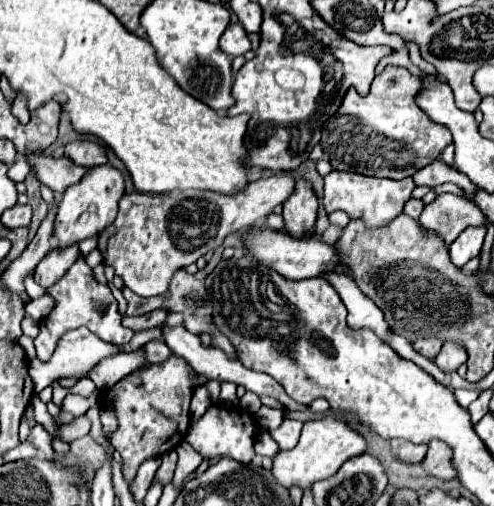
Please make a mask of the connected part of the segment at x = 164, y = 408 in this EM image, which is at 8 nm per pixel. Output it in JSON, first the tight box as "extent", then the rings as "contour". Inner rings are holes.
{"extent":[102,355,194,483],"contour":[[[172,355],[164,363],[142,367],[136,373],[122,377],[110,389],[104,389],[102,401],[104,405],[110,405],[110,409],[114,409],[118,421],[116,431],[110,433],[110,441],[122,455],[122,473],[128,483],[134,483],[138,467],[144,461],[160,457],[176,449],[176,445],[184,441],[190,425],[192,391],[194,383],[188,377],[186,361],[180,359],[178,355]],[[180,421],[182,421],[182,433],[180,433]]]}

